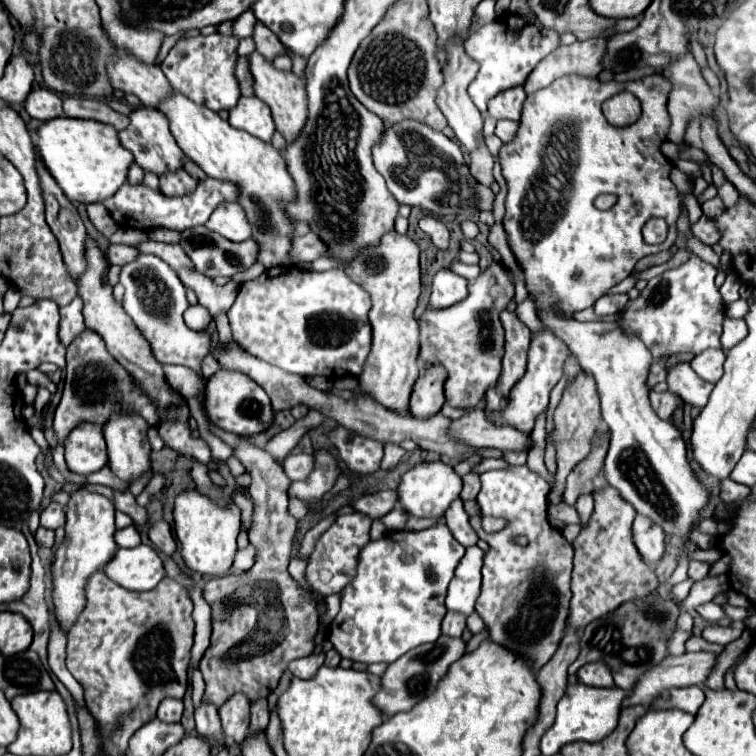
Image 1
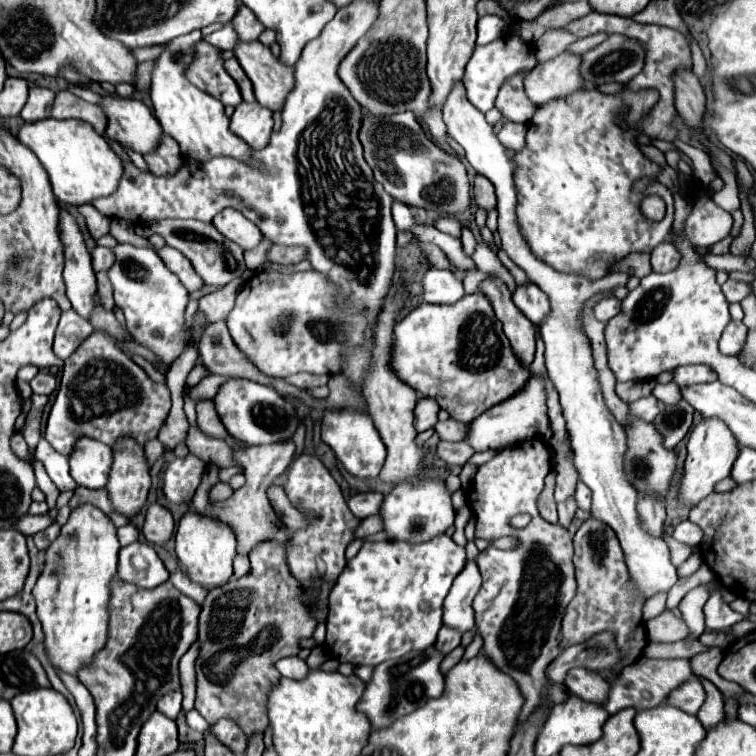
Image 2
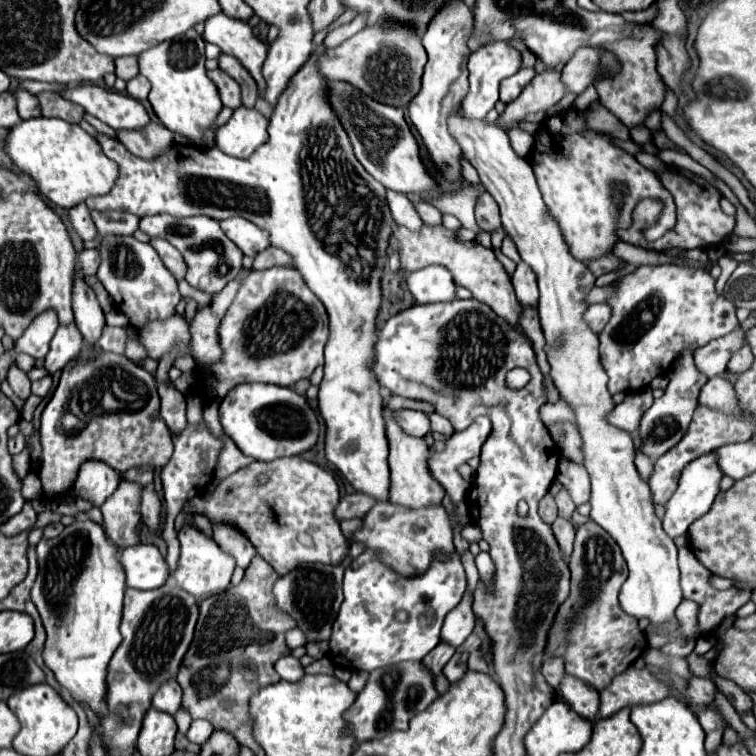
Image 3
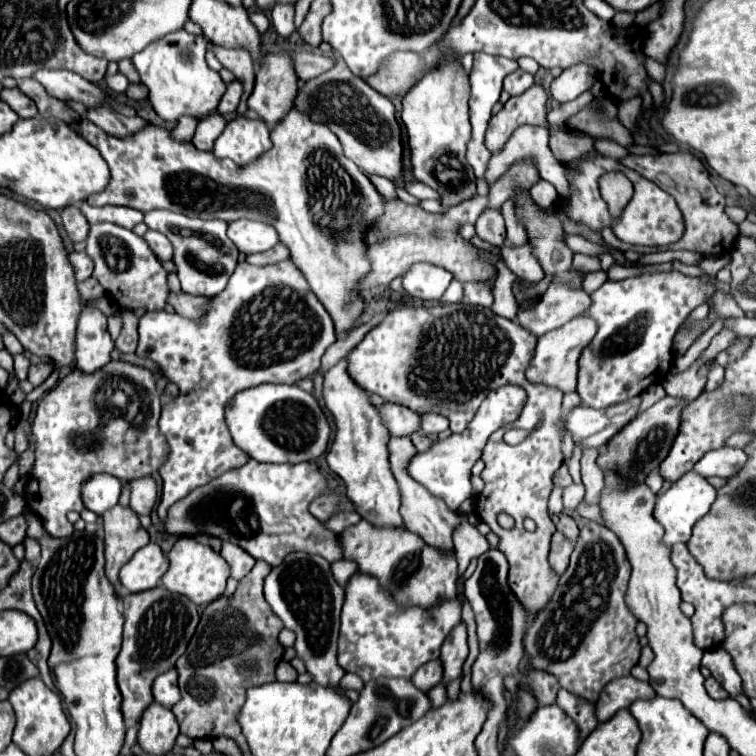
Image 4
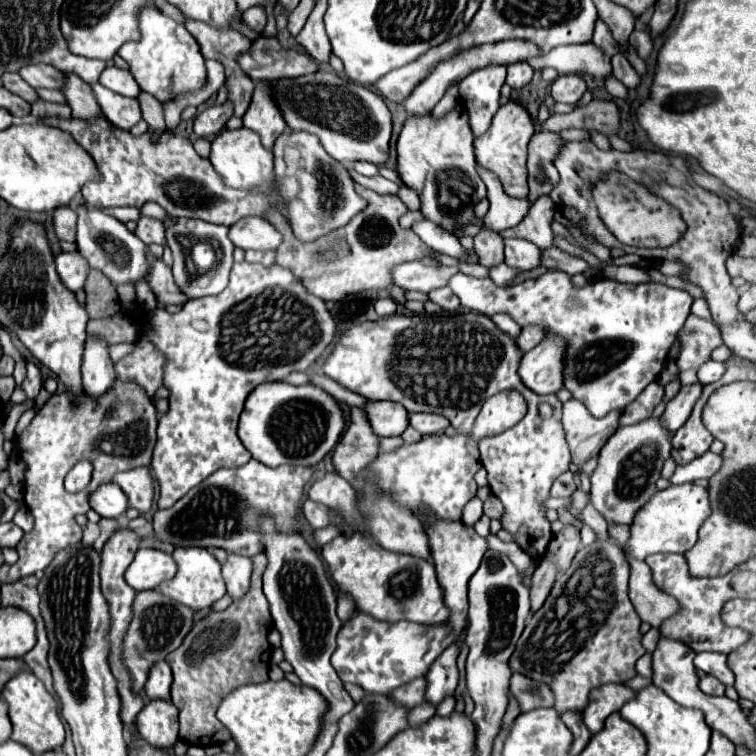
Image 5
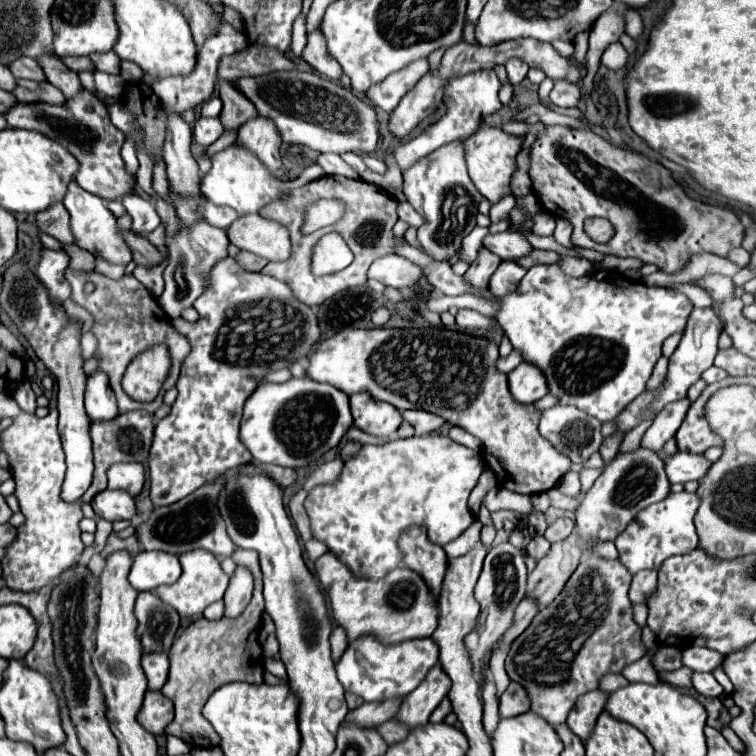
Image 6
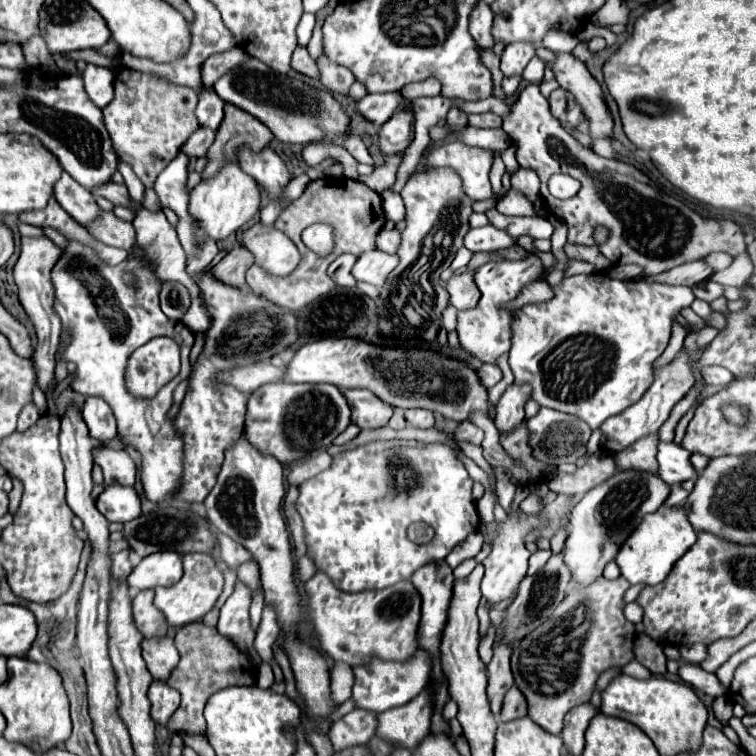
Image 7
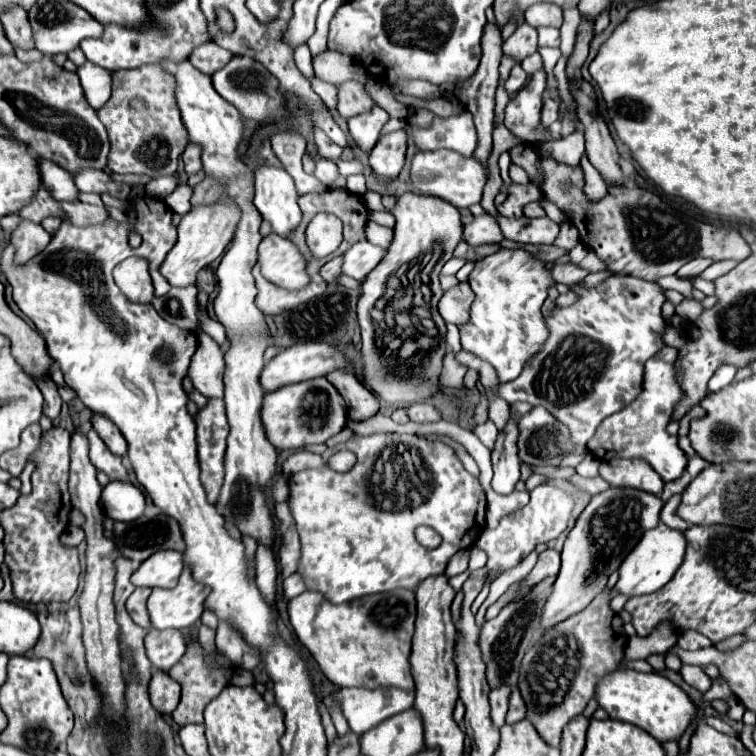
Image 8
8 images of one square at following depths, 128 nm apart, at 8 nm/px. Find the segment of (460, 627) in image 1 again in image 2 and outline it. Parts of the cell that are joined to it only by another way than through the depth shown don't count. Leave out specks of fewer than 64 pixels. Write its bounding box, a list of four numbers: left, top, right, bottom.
[436,626,460,654]

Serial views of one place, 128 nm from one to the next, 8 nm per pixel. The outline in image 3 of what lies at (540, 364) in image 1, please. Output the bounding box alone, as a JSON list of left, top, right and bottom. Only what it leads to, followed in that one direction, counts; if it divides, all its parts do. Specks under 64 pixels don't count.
[428,416,490,502]

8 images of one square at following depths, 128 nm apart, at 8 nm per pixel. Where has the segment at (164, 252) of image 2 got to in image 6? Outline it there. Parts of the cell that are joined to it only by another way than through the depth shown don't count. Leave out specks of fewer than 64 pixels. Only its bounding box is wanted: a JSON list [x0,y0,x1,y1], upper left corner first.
[122,194,160,234]

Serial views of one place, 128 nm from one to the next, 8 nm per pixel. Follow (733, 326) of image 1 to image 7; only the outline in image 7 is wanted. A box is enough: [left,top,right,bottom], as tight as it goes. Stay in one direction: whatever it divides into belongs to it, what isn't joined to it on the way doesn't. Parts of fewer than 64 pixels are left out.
[614,440,658,474]

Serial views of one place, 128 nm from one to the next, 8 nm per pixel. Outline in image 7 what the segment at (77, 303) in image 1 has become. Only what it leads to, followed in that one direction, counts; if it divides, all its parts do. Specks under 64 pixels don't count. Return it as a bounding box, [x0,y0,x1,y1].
[18,404,38,432]

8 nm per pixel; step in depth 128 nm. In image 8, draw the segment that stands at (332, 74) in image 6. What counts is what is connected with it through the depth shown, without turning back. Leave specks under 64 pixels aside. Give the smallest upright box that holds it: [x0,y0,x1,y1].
[338,80,376,120]

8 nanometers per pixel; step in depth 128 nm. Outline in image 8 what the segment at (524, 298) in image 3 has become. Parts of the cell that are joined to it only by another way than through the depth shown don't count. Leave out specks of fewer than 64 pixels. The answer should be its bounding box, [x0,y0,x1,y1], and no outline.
[464,214,502,246]

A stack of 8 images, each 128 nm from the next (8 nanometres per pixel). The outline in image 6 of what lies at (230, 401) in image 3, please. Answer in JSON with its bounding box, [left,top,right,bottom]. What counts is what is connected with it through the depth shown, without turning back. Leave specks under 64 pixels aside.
[240,378,352,468]

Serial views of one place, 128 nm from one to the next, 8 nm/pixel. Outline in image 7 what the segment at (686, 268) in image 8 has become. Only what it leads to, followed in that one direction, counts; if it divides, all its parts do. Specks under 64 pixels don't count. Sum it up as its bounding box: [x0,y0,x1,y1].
[704,252,732,270]

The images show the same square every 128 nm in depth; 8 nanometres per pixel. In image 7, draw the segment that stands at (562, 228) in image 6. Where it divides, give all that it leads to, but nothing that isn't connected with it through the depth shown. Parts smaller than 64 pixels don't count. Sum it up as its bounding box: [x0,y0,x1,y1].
[486,208,554,240]

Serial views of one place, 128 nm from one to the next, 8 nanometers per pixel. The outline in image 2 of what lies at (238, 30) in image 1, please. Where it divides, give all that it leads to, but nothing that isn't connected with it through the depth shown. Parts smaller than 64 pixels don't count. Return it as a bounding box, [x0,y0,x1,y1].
[204,24,236,50]

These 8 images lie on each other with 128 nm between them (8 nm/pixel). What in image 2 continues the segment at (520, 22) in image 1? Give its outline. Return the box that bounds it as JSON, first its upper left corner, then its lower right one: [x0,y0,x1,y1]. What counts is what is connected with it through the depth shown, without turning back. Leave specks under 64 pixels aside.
[462,34,538,112]

